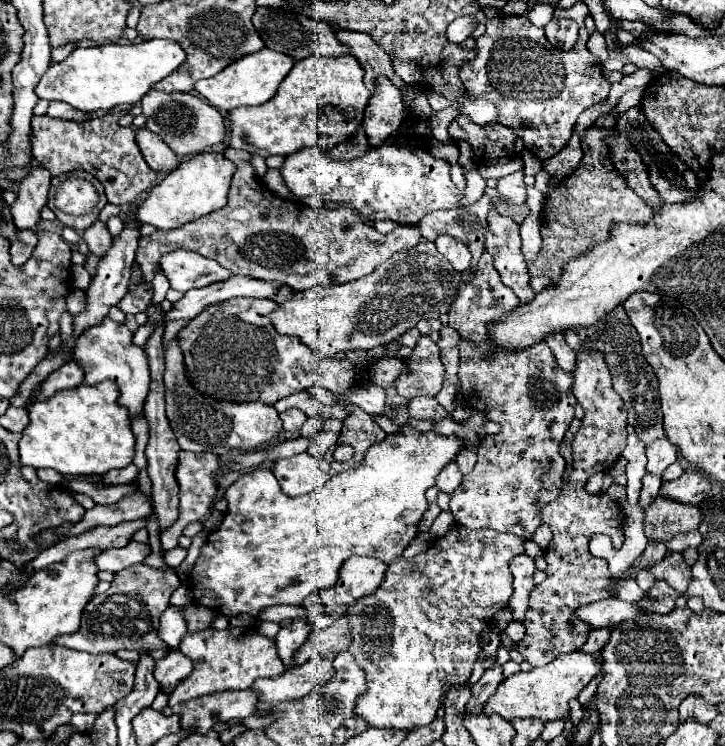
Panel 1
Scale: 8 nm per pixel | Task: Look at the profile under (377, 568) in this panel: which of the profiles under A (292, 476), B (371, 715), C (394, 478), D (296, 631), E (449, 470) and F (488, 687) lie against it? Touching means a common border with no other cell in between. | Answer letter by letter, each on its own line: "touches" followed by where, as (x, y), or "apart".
A: apart
B: touches (370, 593)
C: touches (339, 570)
D: touches (309, 625)
E: apart
F: apart

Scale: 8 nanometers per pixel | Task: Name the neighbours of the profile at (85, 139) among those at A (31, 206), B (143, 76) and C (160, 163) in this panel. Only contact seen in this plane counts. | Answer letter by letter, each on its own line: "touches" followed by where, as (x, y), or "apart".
A: touches (45, 169)
B: touches (118, 108)
C: touches (141, 151)

